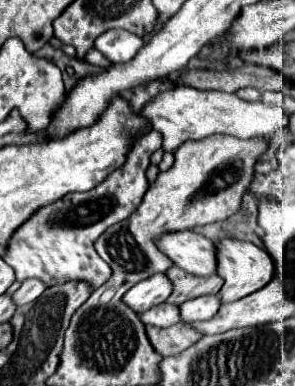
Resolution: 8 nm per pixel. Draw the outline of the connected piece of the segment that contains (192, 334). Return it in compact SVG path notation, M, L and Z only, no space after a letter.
M179 322L177 326L171 326L171 328L147 326L147 336L149 336L149 342L153 344L153 348L161 356L175 356L201 338L201 334L197 330L193 330L189 324L183 324L183 322Z

